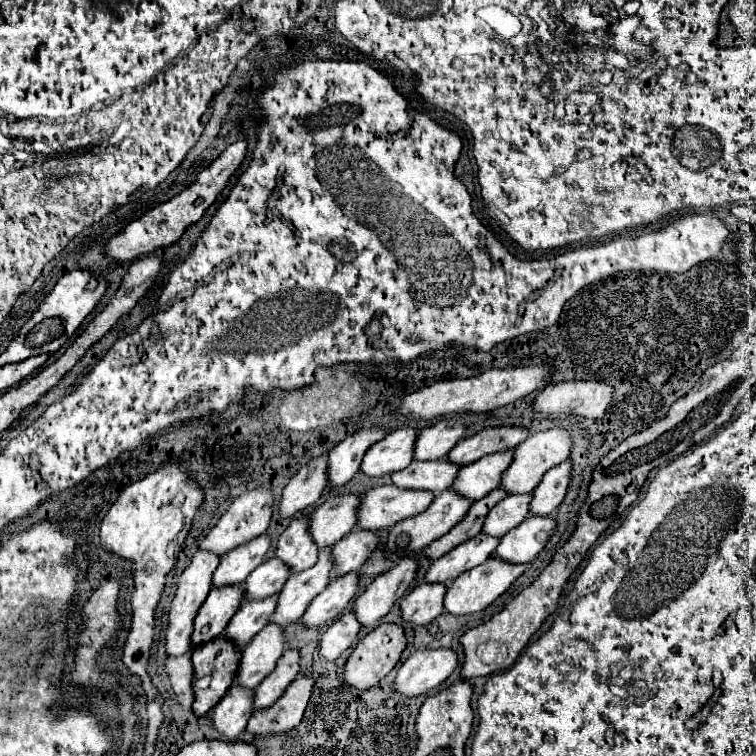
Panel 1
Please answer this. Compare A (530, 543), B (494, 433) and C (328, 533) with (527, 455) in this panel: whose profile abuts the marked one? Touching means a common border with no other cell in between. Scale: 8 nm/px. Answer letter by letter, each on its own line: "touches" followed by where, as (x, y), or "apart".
A: apart
B: touches (524, 440)
C: apart

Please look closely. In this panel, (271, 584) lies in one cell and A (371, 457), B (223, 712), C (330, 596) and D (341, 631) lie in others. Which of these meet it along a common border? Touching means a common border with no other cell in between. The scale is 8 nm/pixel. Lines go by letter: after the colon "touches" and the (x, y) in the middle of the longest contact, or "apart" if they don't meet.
A: apart
B: apart
C: apart
D: apart

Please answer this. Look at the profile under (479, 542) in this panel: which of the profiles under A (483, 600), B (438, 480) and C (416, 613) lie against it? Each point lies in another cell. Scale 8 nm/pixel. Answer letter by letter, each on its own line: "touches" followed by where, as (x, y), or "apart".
A: touches (469, 569)
B: apart
C: touches (437, 582)

